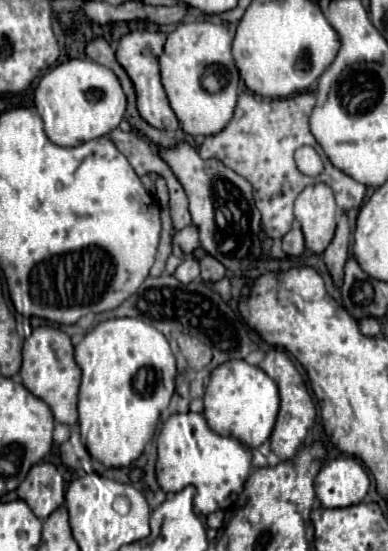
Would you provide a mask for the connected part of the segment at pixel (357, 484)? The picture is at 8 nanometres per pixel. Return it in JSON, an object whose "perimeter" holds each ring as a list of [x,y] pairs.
{"perimeter":[[[340,456],[326,462],[318,472],[314,486],[324,508],[346,508],[362,502],[368,494],[370,478],[356,458]]]}

